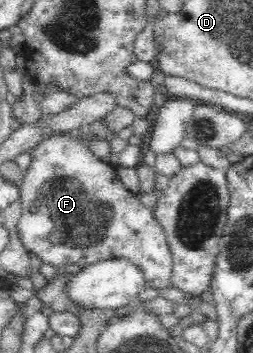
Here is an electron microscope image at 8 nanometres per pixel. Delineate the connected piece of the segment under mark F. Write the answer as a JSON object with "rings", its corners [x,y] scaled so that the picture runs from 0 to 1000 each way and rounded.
{"rings":[[[198,374],[190,382],[111,431],[123,459],[91,484],[75,541],[87,595],[71,626],[75,674],[91,697],[166,742],[213,756],[257,756],[265,748],[336,756],[395,737],[498,734],[569,771],[581,813],[664,816],[684,768],[676,708],[644,646],[561,575],[553,555],[514,544],[466,504],[455,473],[372,442],[292,377]]]}

